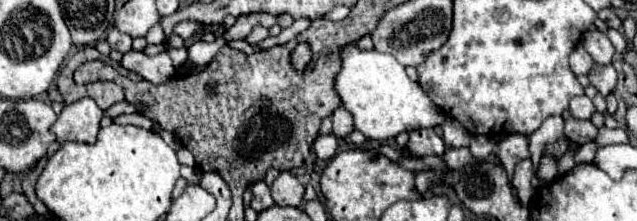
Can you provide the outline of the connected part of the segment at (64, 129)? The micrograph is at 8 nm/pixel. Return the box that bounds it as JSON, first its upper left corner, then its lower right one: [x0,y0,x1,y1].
[52,98,102,144]

